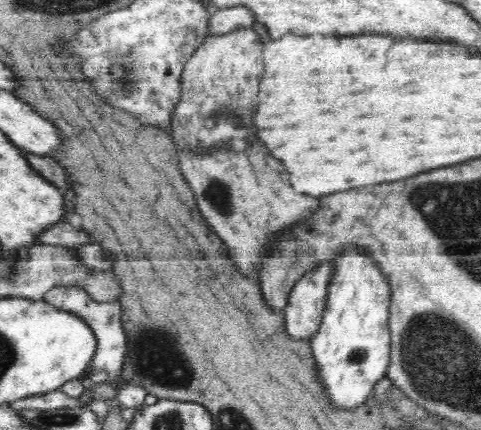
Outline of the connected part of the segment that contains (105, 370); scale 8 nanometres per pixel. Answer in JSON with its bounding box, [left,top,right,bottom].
[44,285,126,383]

